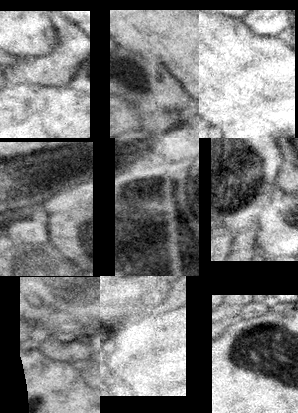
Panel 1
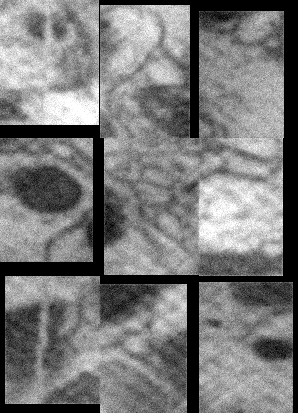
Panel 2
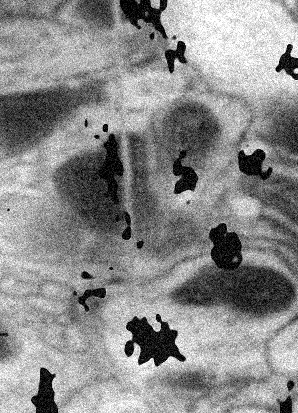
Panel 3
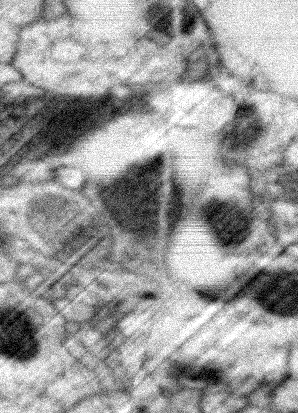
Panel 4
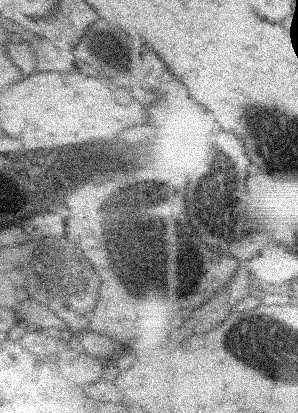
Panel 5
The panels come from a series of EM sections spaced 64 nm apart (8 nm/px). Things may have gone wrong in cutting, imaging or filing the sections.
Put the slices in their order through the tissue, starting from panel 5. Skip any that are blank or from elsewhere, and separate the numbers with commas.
5, 1, 3, 4, 2

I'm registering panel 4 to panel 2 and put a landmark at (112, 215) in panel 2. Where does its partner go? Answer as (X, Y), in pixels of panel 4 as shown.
(37, 334)

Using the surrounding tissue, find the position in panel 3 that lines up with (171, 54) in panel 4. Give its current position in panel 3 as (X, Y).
(114, 38)

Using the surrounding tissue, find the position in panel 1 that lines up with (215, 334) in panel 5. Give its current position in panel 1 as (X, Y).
(222, 346)

